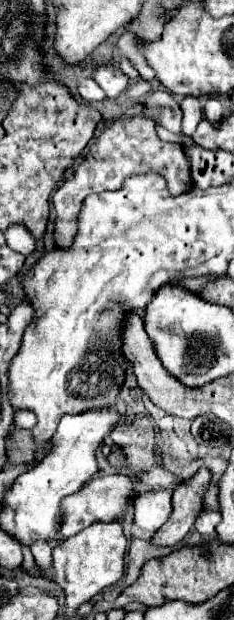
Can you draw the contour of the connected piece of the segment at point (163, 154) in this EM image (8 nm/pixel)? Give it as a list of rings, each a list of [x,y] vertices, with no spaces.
[[[145,116],[135,118],[121,118],[109,124],[95,144],[89,148],[89,154],[77,166],[73,178],[67,178],[63,186],[53,194],[53,204],[57,210],[57,224],[55,224],[55,244],[69,246],[75,236],[75,216],[83,204],[83,198],[91,192],[103,190],[119,190],[123,180],[133,174],[155,172],[167,178],[171,194],[181,194],[183,190],[193,186],[189,162],[185,158],[183,146],[177,142],[163,142],[155,132],[155,122]]]

